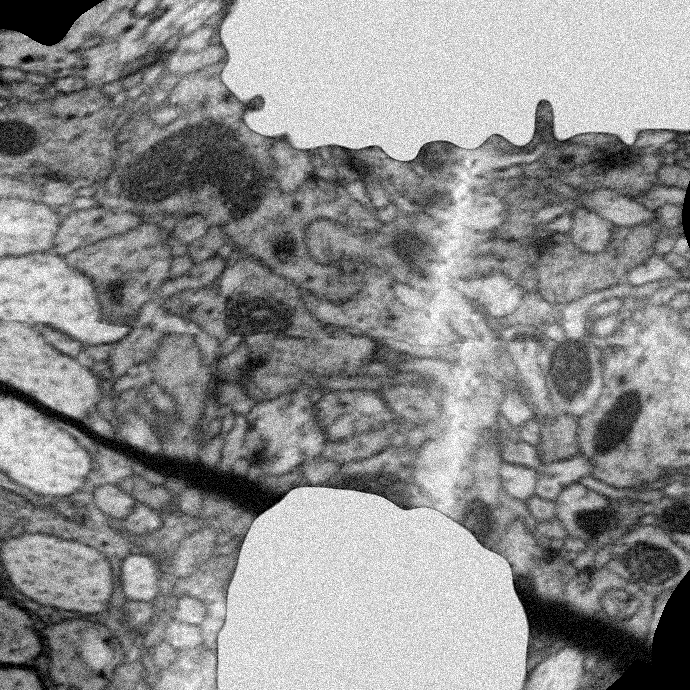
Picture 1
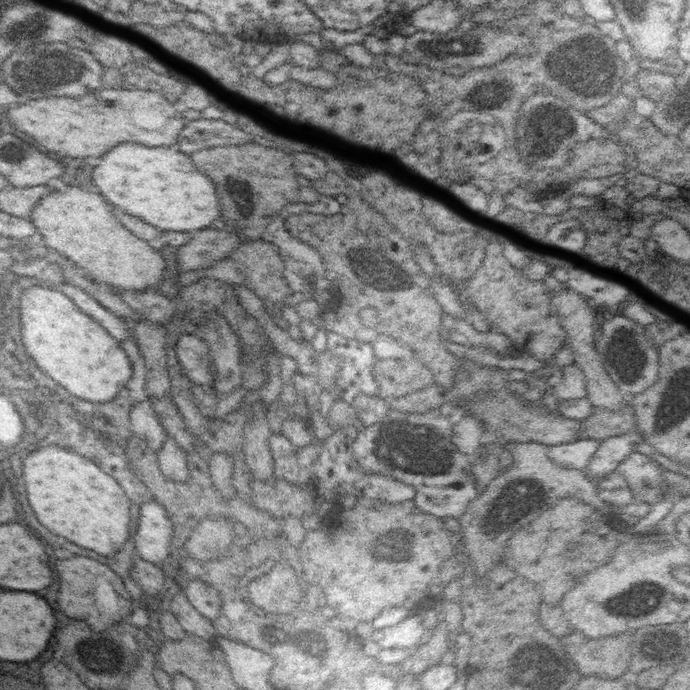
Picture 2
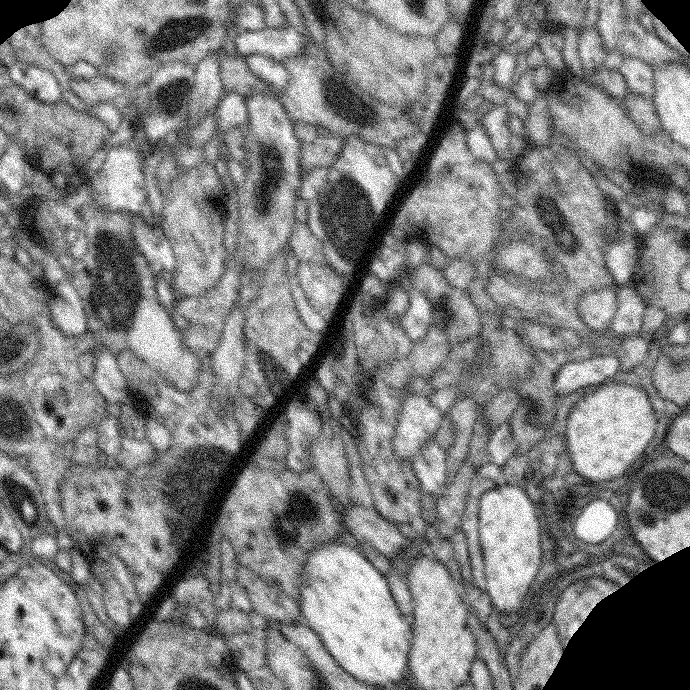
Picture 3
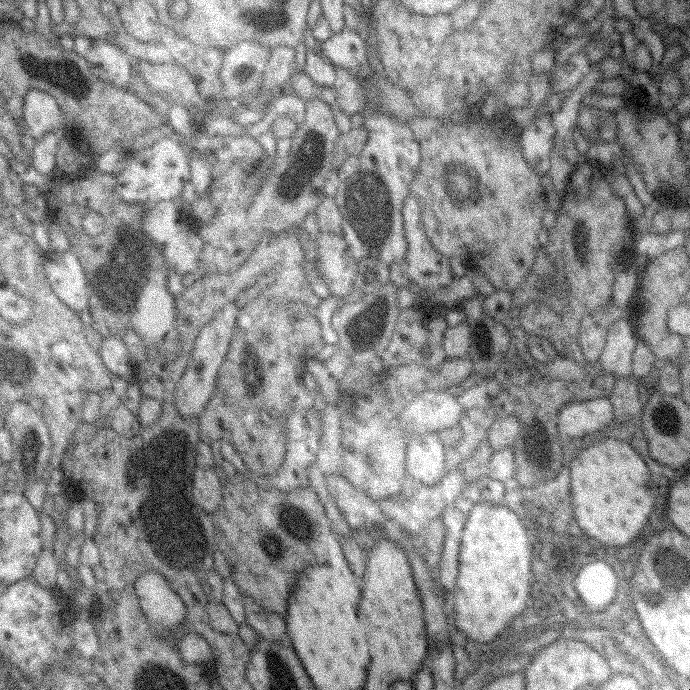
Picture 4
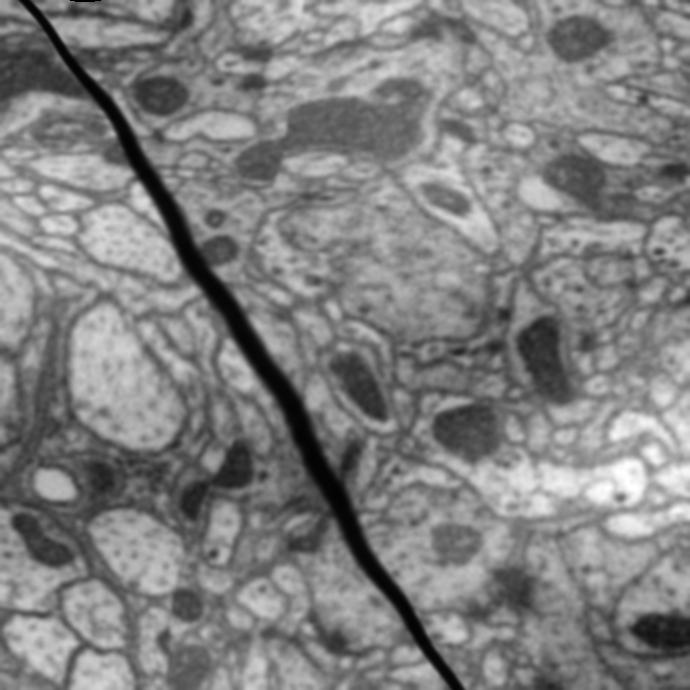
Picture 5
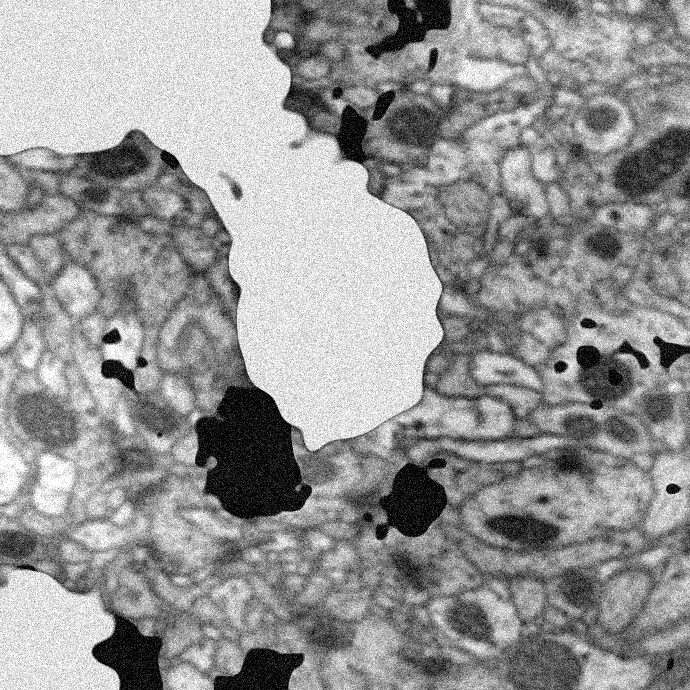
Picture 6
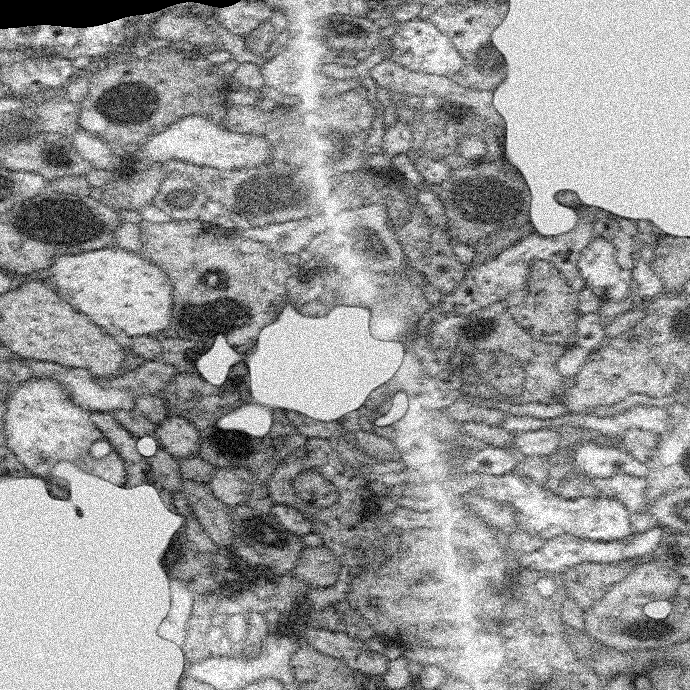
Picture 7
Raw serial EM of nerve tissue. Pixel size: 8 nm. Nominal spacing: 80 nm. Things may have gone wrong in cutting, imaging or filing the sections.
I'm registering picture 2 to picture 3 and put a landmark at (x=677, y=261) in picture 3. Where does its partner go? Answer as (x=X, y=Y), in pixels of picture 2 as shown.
(x=204, y=689)

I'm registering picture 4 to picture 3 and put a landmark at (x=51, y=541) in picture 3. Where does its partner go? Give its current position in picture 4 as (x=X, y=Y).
(x=42, y=478)

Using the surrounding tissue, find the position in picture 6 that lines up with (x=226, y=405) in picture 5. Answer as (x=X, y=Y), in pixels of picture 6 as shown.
(x=66, y=327)

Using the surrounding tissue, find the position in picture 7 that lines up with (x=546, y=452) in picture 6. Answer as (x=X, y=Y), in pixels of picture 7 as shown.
(x=662, y=544)

